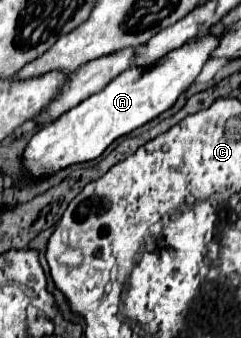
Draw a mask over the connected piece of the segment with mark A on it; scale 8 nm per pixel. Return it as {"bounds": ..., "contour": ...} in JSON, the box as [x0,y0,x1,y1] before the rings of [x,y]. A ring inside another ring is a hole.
{"bounds":[23,33,221,177],"contour":[[[205,33],[201,37],[195,37],[193,41],[187,41],[185,47],[175,49],[173,53],[167,53],[165,57],[161,57],[161,61],[157,61],[157,65],[151,65],[149,69],[141,69],[139,65],[133,65],[127,71],[123,71],[119,77],[115,77],[103,91],[87,97],[79,105],[75,105],[73,109],[69,109],[67,113],[63,113],[53,125],[41,127],[31,137],[31,141],[29,141],[29,145],[27,145],[25,153],[23,153],[23,161],[25,161],[27,171],[31,175],[35,175],[35,177],[45,177],[45,175],[51,175],[51,173],[67,167],[67,165],[91,161],[91,159],[99,157],[117,137],[135,131],[137,127],[149,123],[151,119],[155,119],[157,115],[161,115],[163,111],[167,111],[177,101],[177,97],[197,79],[197,75],[201,73],[203,65],[211,57],[213,49],[217,49],[219,39],[221,39],[221,35]]]}

